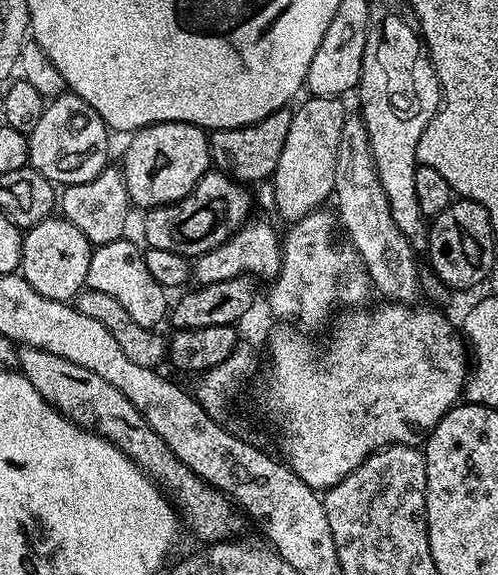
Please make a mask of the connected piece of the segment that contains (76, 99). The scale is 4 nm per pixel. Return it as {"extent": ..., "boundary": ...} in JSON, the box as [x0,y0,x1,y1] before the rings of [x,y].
{"extent":[28,92,111,188],"boundary":[[[72,92],[60,94],[46,105],[39,124],[28,134],[29,165],[49,182],[64,188],[95,180],[99,172],[110,165],[109,137],[111,131],[105,122],[79,95]]]}

